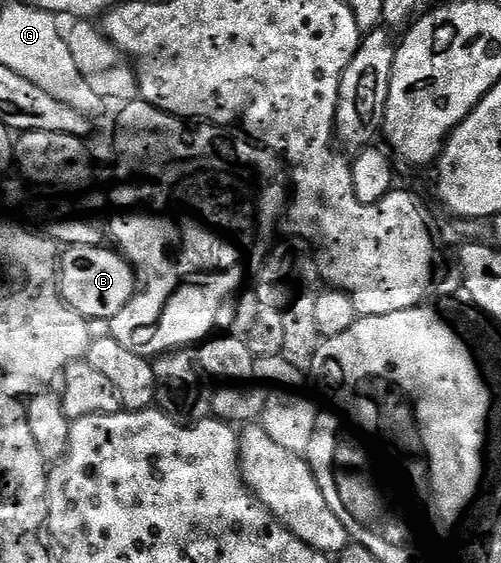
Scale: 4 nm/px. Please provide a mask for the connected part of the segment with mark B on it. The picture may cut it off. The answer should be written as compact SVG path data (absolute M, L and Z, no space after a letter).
M71 246L58 264L58 290L81 318L114 318L136 293L136 271L117 249L100 246Z

